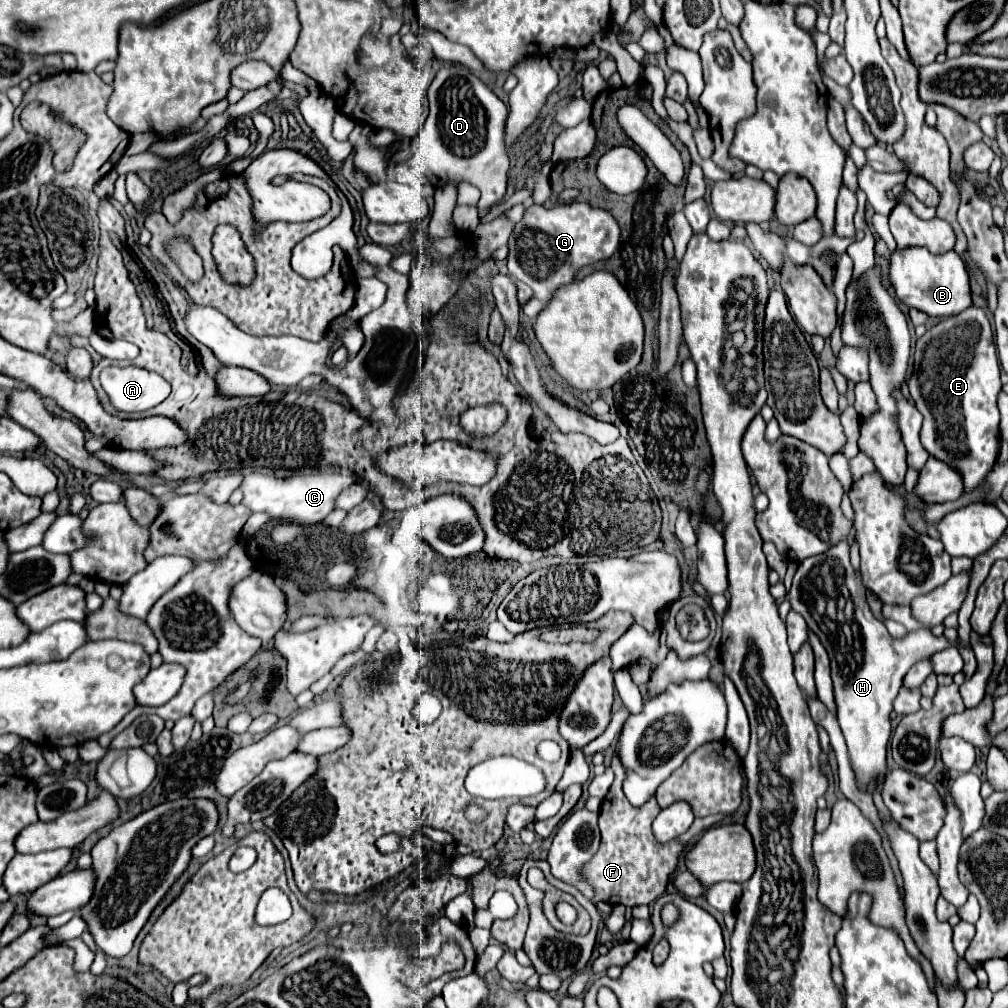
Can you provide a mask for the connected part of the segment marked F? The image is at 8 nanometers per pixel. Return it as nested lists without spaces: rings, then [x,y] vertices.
[[[614,756],[612,768],[616,774],[616,780],[606,794],[602,808],[600,808],[600,832],[602,832],[602,844],[598,854],[592,858],[592,862],[584,868],[588,880],[596,888],[596,900],[598,902],[608,902],[608,904],[624,904],[628,908],[634,908],[638,904],[650,904],[656,898],[660,898],[666,892],[668,880],[678,868],[678,860],[682,850],[688,846],[690,838],[694,838],[698,832],[714,826],[716,822],[724,820],[726,814],[718,816],[708,816],[708,818],[698,818],[692,828],[676,838],[676,842],[670,842],[668,846],[660,846],[654,836],[652,836],[652,821],[661,811],[656,806],[656,800],[646,802],[642,808],[634,808],[626,802],[624,792],[622,792],[622,778],[624,770],[620,766],[620,760]]]

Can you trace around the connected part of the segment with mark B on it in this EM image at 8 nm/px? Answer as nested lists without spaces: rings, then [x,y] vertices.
[[[908,248],[896,250],[890,260],[888,278],[894,286],[894,294],[910,308],[918,308],[934,318],[948,318],[964,312],[972,306],[970,292],[970,276],[964,260],[954,252],[946,252],[940,256],[930,254],[924,248]]]

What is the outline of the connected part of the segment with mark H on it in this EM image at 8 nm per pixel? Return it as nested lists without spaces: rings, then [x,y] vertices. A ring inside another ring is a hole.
[[[840,542],[840,546],[834,546],[834,550],[828,550],[820,556],[812,556],[812,558],[806,558],[800,562],[798,572],[794,576],[794,584],[790,588],[790,602],[792,602],[792,610],[802,614],[808,628],[820,636],[820,642],[824,644],[824,648],[830,656],[834,698],[836,698],[836,716],[838,716],[842,734],[848,744],[848,756],[850,756],[850,764],[852,764],[852,770],[856,776],[856,784],[862,792],[872,792],[874,784],[884,780],[884,776],[888,774],[886,752],[888,752],[888,740],[892,736],[890,714],[894,710],[894,700],[900,692],[904,674],[918,660],[928,658],[928,654],[934,654],[936,650],[948,648],[952,642],[948,642],[944,636],[940,636],[940,638],[932,636],[930,630],[908,632],[906,638],[894,640],[888,634],[886,626],[872,616],[872,612],[866,604],[866,588],[862,584],[862,578],[850,566],[848,542]]]

